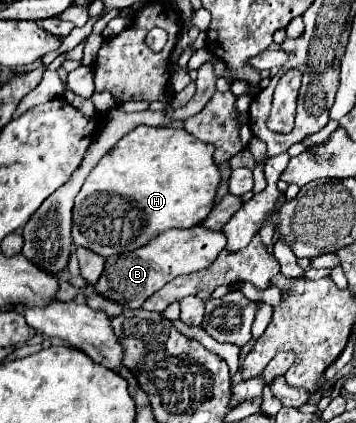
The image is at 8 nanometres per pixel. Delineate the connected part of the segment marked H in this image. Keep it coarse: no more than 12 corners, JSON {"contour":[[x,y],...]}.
{"contour":[[136,127],[76,195],[74,243],[134,251],[214,207],[214,145]]}

